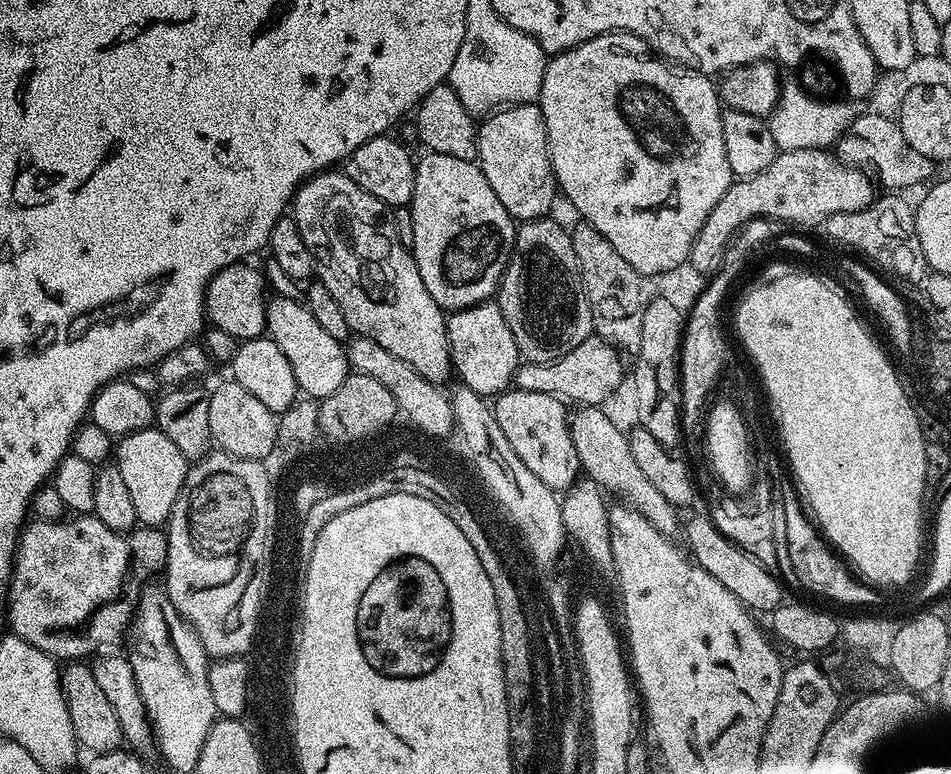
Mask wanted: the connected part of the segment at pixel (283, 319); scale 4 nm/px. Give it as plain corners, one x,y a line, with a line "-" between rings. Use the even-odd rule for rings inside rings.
273,295
267,301
265,309
267,335
286,354
290,370
294,370
297,389
305,397
319,402
325,400
350,374
348,353
341,341
335,340
326,330
322,330
318,318
300,300
291,300
285,296

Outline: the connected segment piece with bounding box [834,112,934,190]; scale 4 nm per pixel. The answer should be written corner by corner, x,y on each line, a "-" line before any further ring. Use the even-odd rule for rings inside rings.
868,112
865,116
864,113
857,115
848,131
836,141
834,152
845,164
863,168
879,183
881,180
888,190
904,190
900,188
912,188
915,184
927,185
933,179
934,161
926,158
926,154
918,154
918,150
914,150
914,146
910,146
910,142
902,138
902,130
893,117
891,120
876,112

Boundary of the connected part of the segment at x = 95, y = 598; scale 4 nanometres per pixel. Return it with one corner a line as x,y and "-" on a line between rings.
76,514
60,520
29,519
16,542
12,581
8,583
6,607
11,635
22,638
60,662
86,658
84,656
100,650
95,648
103,644
116,644
120,639
123,641
149,583
148,576
156,571
159,573
167,562
168,538
156,526
140,526
125,534
110,530
110,526
94,514

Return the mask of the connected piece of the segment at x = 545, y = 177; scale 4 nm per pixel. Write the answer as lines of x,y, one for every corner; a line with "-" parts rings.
539,103
513,104
485,115
478,124
476,154
482,174
486,182
490,182
490,190
498,194
498,202
506,206
513,220
517,222
539,220
551,213
548,211
551,210
556,196
558,200
558,189
556,175
552,169
552,159
548,157
548,131

